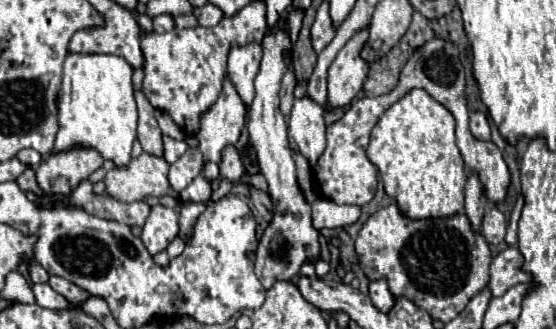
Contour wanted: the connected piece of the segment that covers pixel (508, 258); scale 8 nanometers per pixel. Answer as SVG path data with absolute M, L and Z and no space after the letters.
M506 248L492 260L488 288L494 298L502 296L510 286L530 282L530 276L520 270L520 264L522 256L516 248Z

